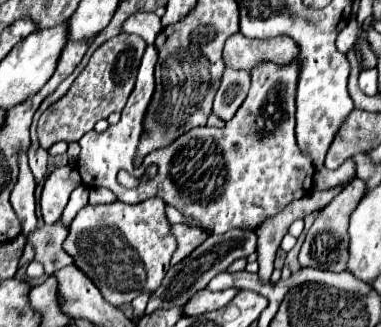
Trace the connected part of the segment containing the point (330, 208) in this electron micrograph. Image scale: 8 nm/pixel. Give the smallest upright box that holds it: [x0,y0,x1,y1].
[299,177,363,271]

